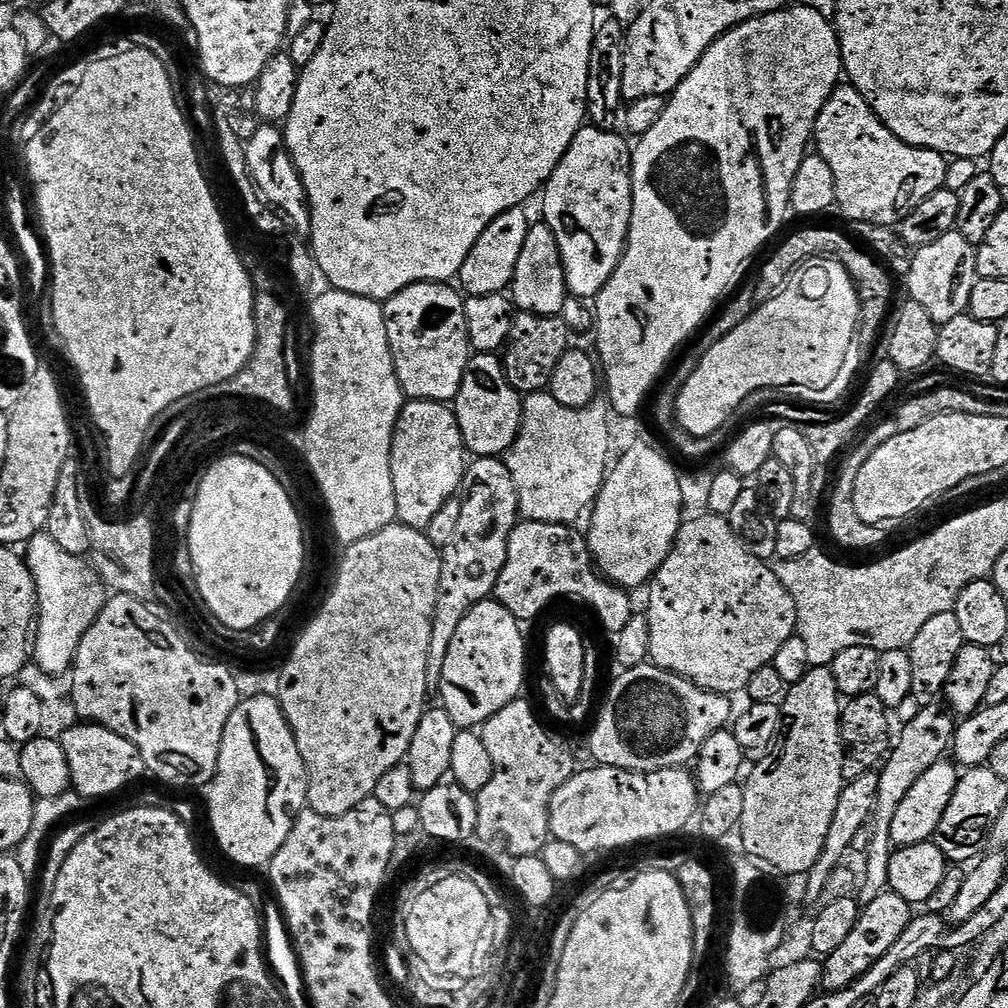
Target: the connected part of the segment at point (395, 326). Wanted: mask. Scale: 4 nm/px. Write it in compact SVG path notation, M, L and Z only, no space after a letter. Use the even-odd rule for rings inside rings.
M448 282L411 284L383 301L398 382L408 400L452 402L460 393L474 353L466 326L465 297L452 287Z

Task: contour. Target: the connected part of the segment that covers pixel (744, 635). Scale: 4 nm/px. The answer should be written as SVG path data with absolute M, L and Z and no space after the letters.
M703 515L697 520L689 519L681 527L676 547L647 589L650 660L662 670L692 680L708 692L743 693L754 676L775 661L784 643L797 635L796 599L775 571L747 548L725 517Z

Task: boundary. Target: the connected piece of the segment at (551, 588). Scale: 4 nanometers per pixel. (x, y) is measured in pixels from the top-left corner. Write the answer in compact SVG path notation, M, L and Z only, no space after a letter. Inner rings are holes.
M530 520L517 523L515 530L510 534L506 566L502 566L502 574L498 578L498 586L494 593L495 599L499 600L500 605L506 610L510 610L510 614L514 614L517 620L527 622L535 616L542 615L555 600L560 600L563 596L577 596L578 599L585 600L600 615L606 631L618 634L626 630L626 626L630 626L632 621L634 609L632 609L632 600L628 597L631 595L620 585L613 584L611 580L601 575L593 561L592 551L588 548L587 535L583 531L575 532L575 530L571 524Z

